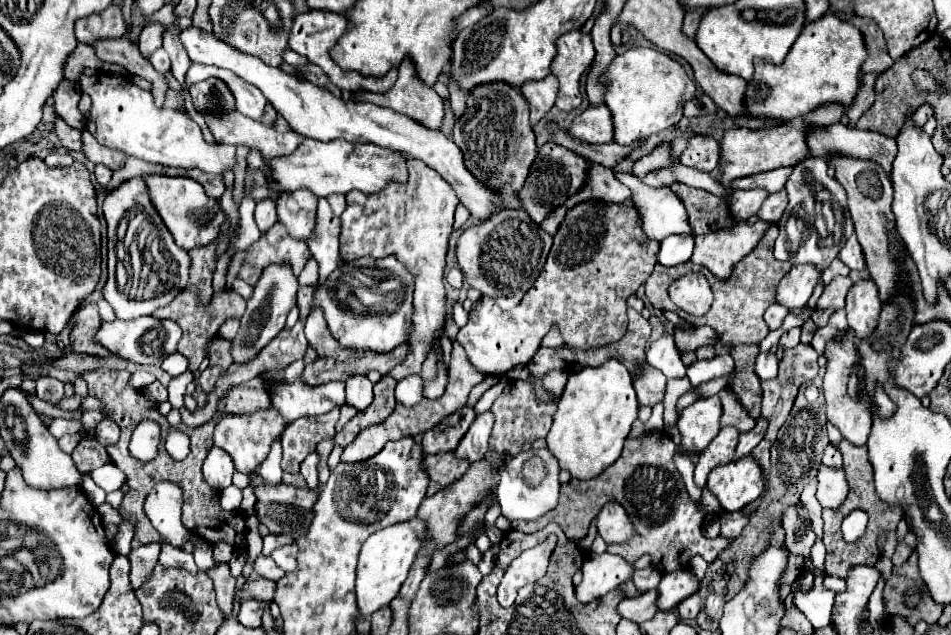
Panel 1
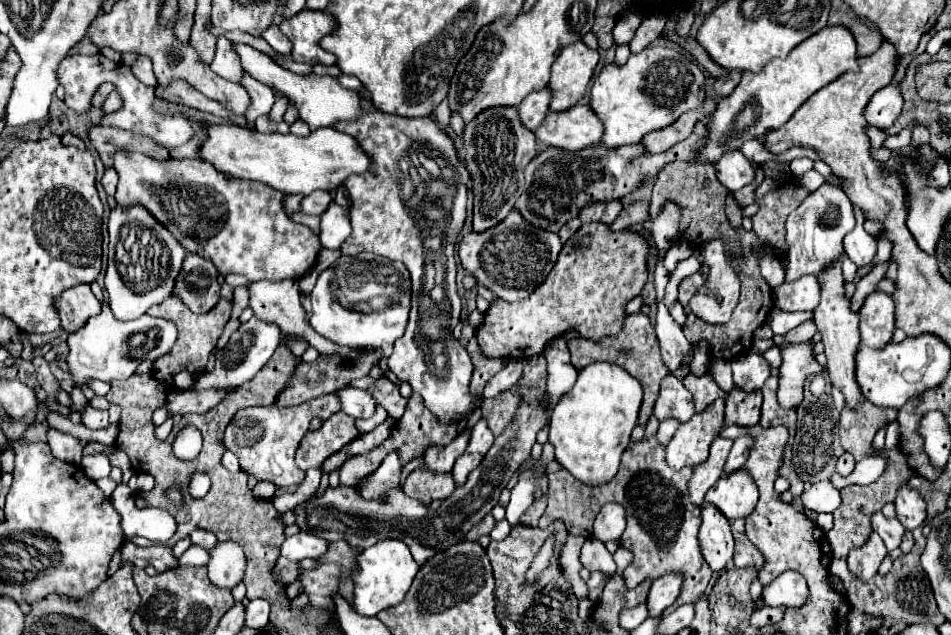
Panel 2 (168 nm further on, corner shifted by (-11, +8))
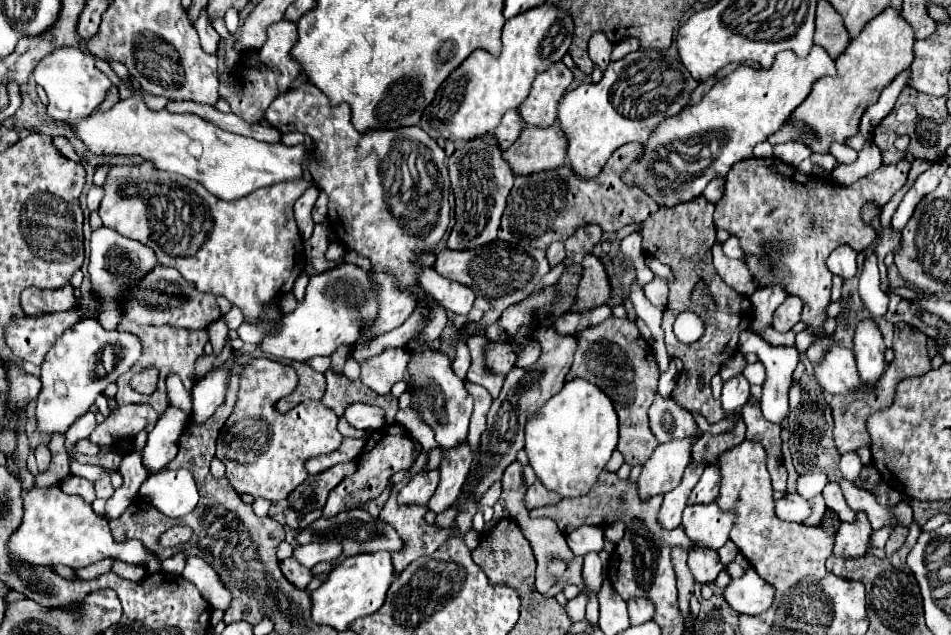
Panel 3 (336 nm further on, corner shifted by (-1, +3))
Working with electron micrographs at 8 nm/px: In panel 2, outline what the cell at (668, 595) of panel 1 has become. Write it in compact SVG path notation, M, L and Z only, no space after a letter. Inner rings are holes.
M664 574L662 578L656 578L646 600L650 616L662 616L662 612L676 602L680 588L682 574Z

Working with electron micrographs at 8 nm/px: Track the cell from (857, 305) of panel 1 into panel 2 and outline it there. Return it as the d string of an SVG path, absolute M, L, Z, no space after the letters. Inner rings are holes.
M880 290L868 294L858 316L862 344L870 348L882 348L886 342L890 342L894 332L894 302L888 294Z

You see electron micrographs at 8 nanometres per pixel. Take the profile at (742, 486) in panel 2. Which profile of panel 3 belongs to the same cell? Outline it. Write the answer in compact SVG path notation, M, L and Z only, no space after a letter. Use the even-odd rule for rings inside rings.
M716 503L690 505L682 515L682 527L690 539L690 549L718 551L728 541L732 523L734 515L730 511L720 511Z

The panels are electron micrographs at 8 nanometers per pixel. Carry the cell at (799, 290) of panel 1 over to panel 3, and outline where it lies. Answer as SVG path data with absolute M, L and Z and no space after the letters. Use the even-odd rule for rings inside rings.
M788 295L788 299L776 309L772 327L778 333L790 331L800 321L800 311L802 311L802 301L798 297L794 297L794 295Z

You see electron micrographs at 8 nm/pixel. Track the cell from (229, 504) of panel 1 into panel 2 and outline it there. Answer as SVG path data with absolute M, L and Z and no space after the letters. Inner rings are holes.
M258 482L258 484L252 488L252 496L270 500L270 498L274 496L274 490L276 490L276 486L274 486L272 482Z

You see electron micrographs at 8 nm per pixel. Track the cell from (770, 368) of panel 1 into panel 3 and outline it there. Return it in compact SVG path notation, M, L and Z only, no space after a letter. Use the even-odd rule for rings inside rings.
M738 375L738 377L734 377L734 379L724 383L720 401L722 401L724 411L730 413L730 411L740 409L748 401L748 397L750 397L750 385L744 379L744 375Z

